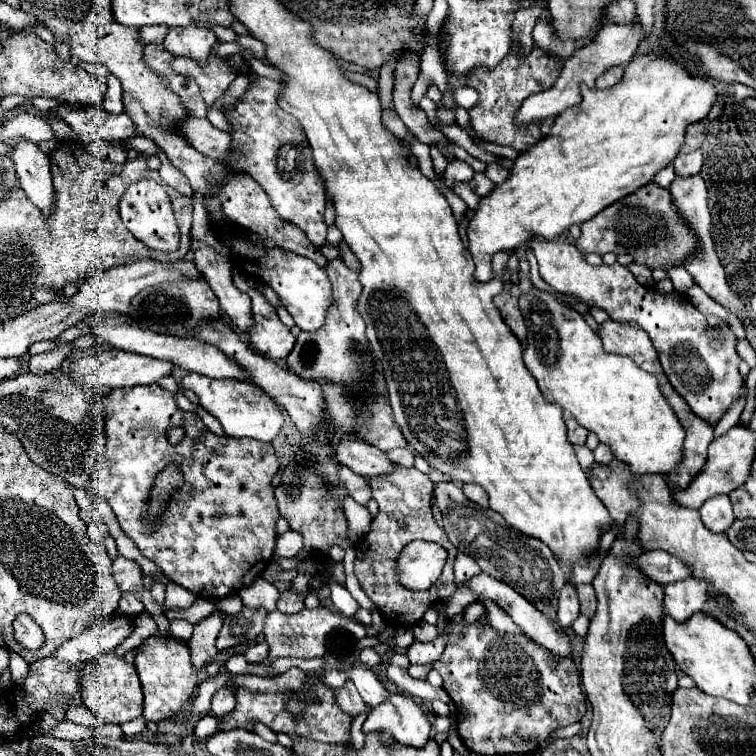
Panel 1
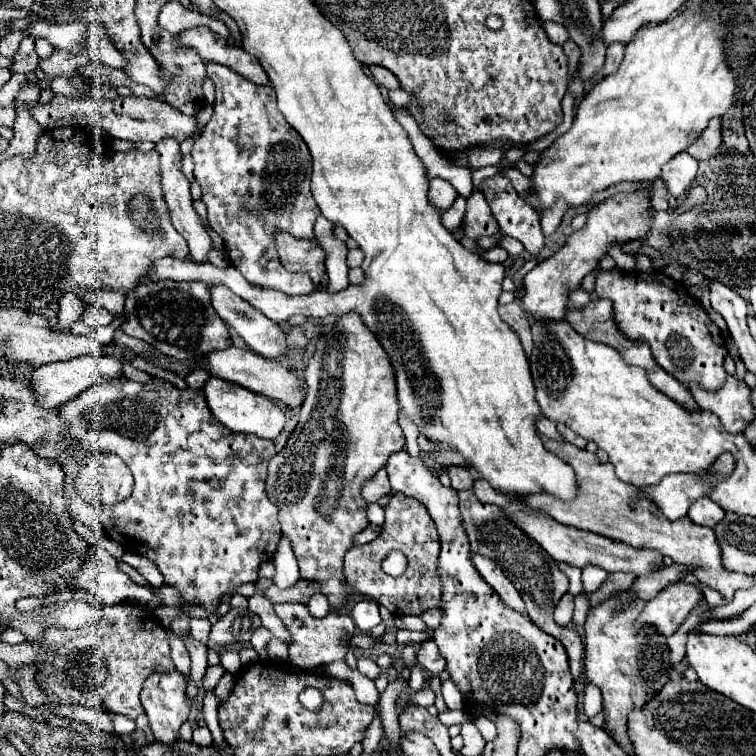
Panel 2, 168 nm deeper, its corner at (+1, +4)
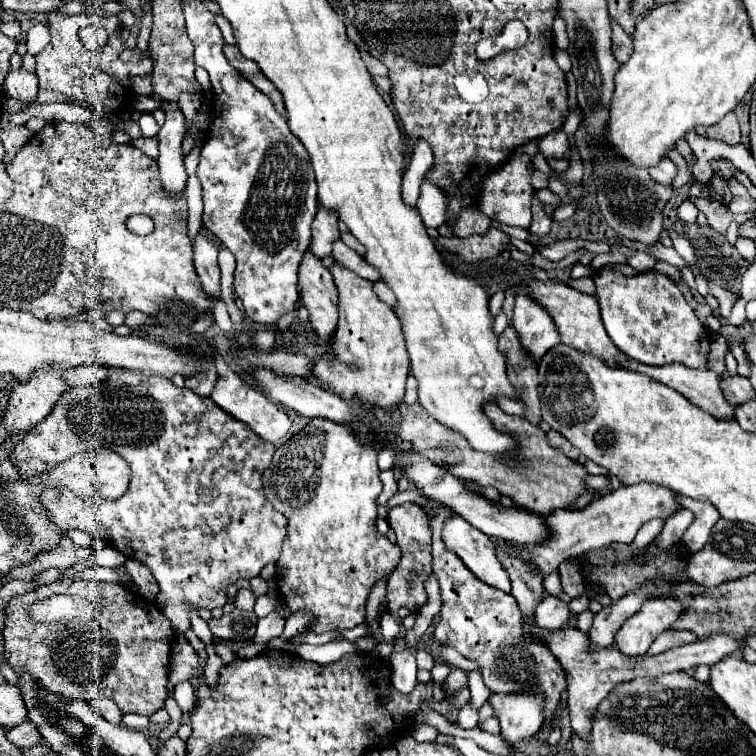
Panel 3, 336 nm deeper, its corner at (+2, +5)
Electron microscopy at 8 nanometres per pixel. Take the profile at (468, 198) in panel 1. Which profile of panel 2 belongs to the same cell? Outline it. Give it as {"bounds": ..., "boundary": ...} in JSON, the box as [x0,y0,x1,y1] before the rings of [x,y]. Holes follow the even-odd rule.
{"bounds":[465,191,499,239],"boundary":[[[475,191],[467,199],[467,213],[465,213],[465,235],[471,239],[483,237],[483,235],[495,235],[499,231],[497,221],[493,219],[489,205],[485,203],[485,197],[481,191]]]}

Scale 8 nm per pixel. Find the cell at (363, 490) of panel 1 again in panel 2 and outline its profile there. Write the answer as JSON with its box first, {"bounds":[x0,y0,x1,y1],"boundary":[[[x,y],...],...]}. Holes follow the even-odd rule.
{"bounds":[363,469,391,503],"boundary":[[[381,469],[369,483],[365,483],[363,487],[363,499],[367,503],[373,503],[373,501],[379,501],[381,497],[389,495],[391,487],[389,487],[389,479],[387,479],[387,471]]]}

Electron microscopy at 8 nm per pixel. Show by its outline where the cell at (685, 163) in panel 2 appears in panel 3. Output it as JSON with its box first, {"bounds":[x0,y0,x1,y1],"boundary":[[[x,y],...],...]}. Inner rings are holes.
{"bounds":[650,158,678,186],"boundary":[[[664,158],[656,168],[650,170],[650,174],[652,174],[652,178],[656,182],[660,182],[664,186],[672,186],[672,182],[674,182],[674,178],[678,174],[678,168],[676,168],[676,164],[670,158]]]}

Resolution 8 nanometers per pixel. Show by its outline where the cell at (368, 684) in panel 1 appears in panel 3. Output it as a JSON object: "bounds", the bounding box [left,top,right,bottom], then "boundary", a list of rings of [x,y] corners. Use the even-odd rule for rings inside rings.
{"bounds":[390,650,416,694],"boundary":[[[408,650],[396,652],[390,656],[390,664],[392,664],[392,676],[390,676],[390,684],[394,690],[406,694],[416,686],[416,658],[414,654],[410,654]]]}

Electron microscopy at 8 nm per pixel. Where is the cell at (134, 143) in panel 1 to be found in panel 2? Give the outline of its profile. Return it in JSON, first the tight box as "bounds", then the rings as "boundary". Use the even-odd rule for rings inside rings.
{"bounds":[155,137,213,263],"boundary":[[[171,137],[161,139],[161,143],[155,143],[155,149],[161,155],[161,189],[163,189],[163,199],[169,207],[169,215],[171,215],[171,223],[173,227],[185,237],[185,241],[189,243],[189,251],[191,251],[191,259],[201,263],[207,259],[207,251],[213,247],[213,241],[209,237],[209,233],[205,231],[205,227],[199,221],[197,211],[193,209],[193,199],[189,193],[189,179],[183,175],[181,169],[181,149],[179,143]]]}

